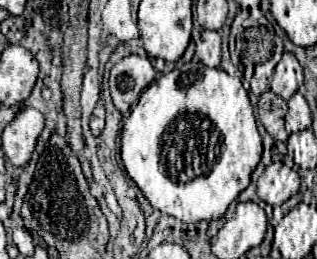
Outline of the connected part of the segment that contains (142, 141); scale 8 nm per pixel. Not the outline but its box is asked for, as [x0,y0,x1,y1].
[122,58,262,222]

